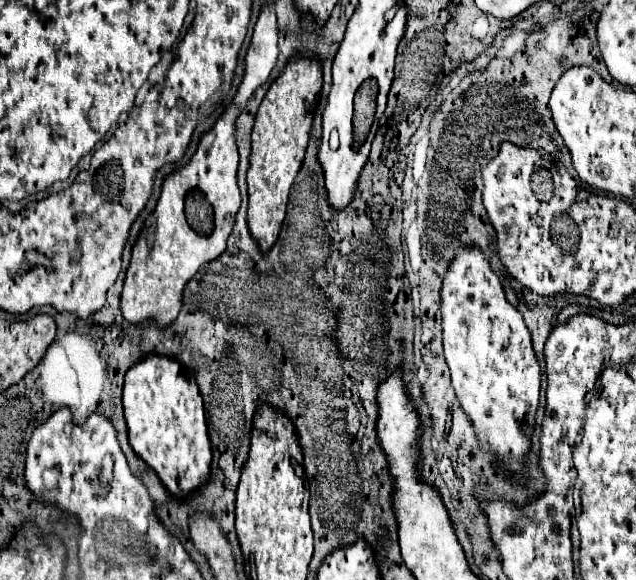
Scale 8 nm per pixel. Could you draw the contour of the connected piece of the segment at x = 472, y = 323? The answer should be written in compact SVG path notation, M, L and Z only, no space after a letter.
M473 243L457 247L455 259L449 261L441 285L441 325L451 383L477 429L481 447L495 453L503 469L517 477L525 475L523 457L529 451L529 433L539 405L541 371L523 315L505 299L489 259Z

